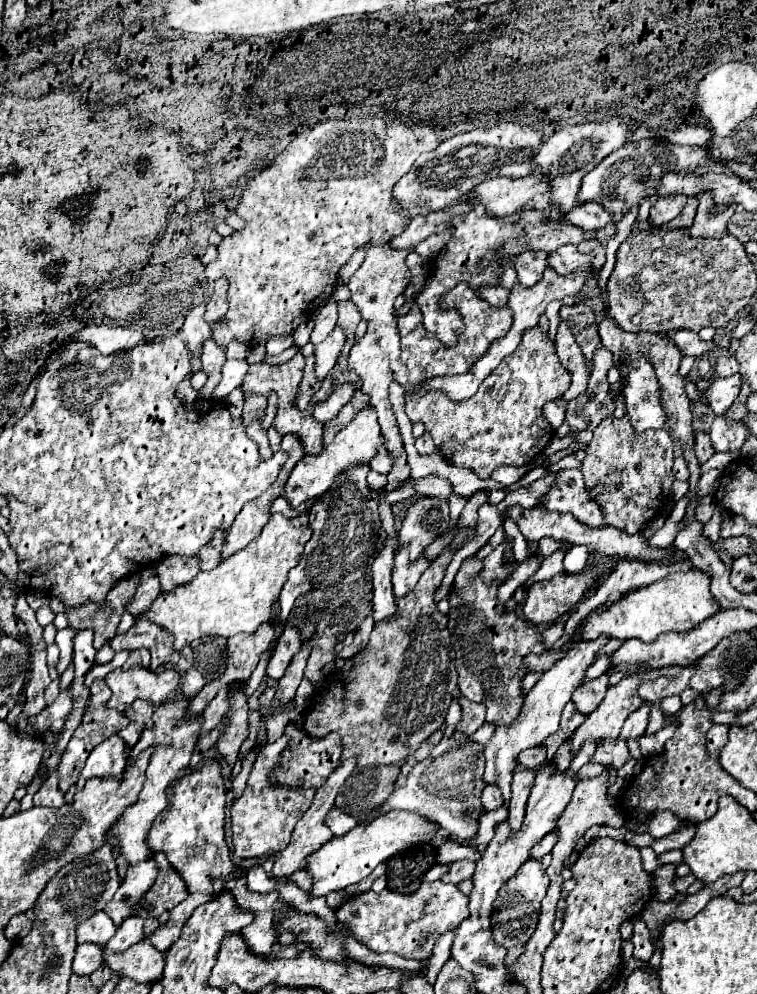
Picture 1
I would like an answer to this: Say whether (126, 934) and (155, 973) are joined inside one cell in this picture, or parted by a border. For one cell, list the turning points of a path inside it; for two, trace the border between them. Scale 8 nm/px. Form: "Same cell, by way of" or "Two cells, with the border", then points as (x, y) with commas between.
Two cells, with the border (105, 946), (106, 948), (109, 948), (112, 952), (120, 953), (125, 952), (128, 948), (134, 946), (134, 944), (138, 944), (140, 940), (146, 938)

